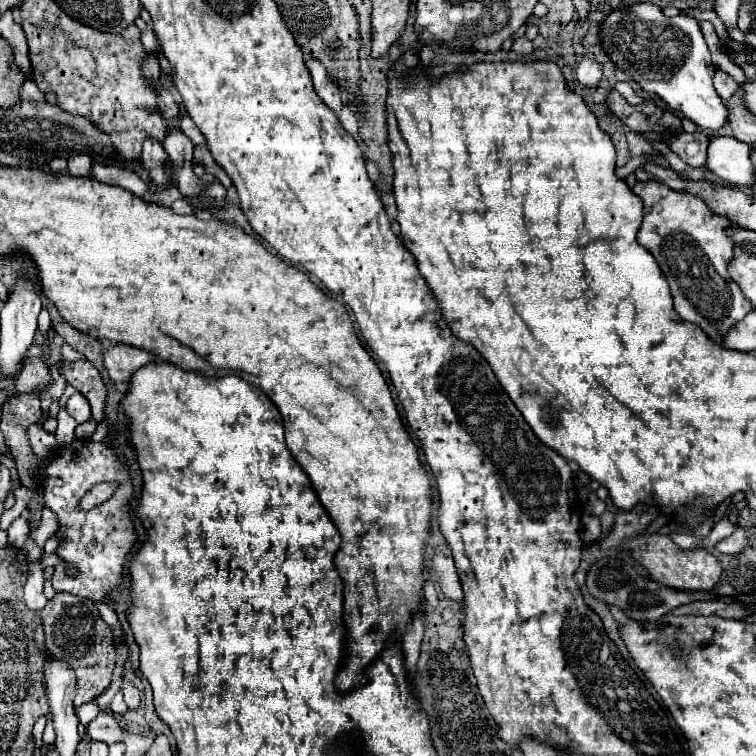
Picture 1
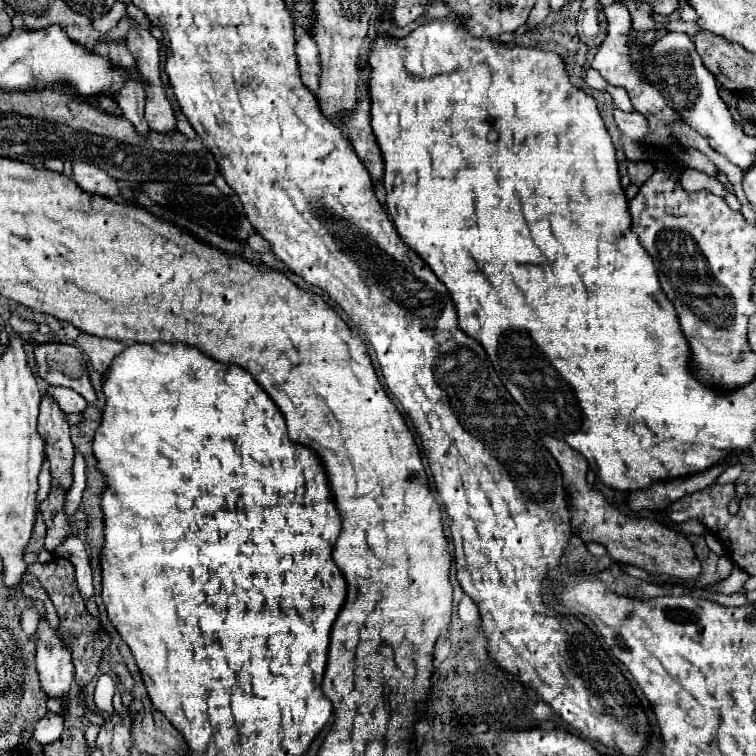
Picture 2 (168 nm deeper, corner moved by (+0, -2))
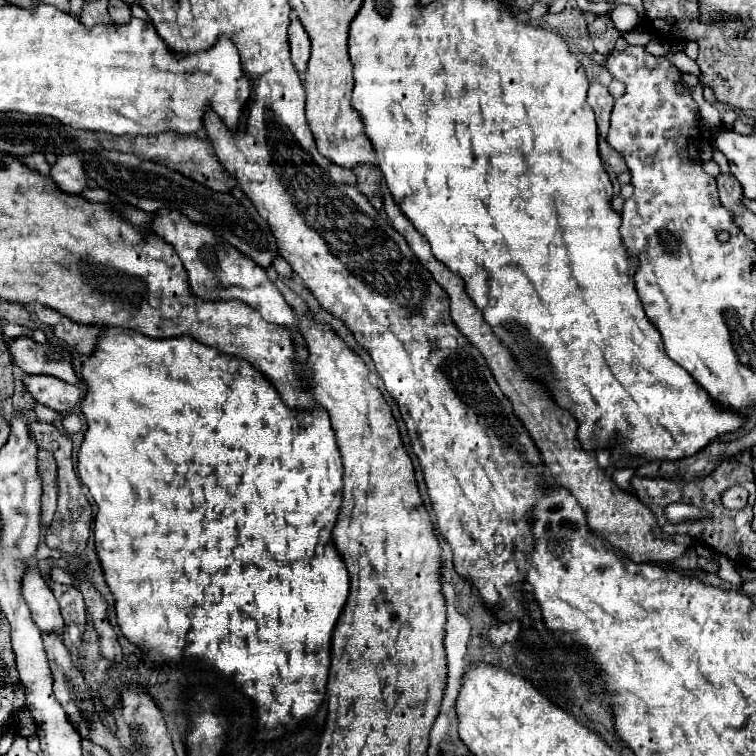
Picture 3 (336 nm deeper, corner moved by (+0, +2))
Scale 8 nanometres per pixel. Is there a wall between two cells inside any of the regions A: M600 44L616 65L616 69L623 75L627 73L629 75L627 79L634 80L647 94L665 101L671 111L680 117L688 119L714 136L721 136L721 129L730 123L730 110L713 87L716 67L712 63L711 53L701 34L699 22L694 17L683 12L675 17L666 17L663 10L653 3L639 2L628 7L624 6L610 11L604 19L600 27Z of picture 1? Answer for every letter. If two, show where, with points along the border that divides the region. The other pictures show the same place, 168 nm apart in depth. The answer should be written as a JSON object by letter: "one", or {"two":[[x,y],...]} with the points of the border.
{"A":"one"}

